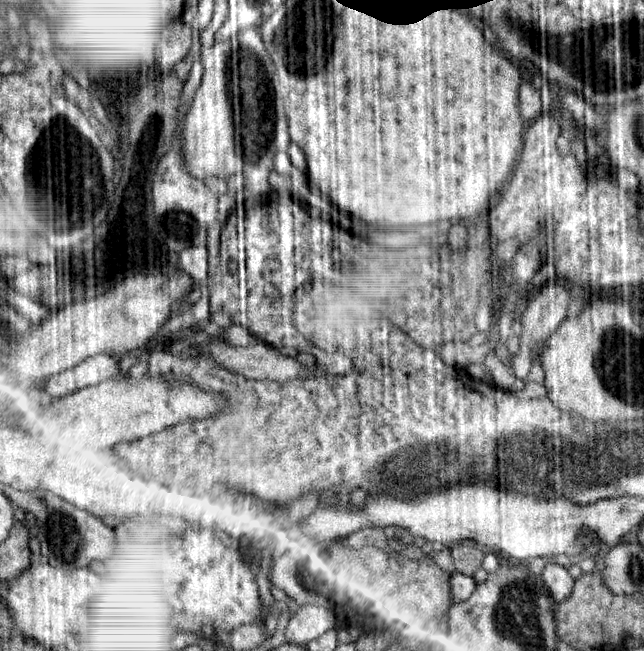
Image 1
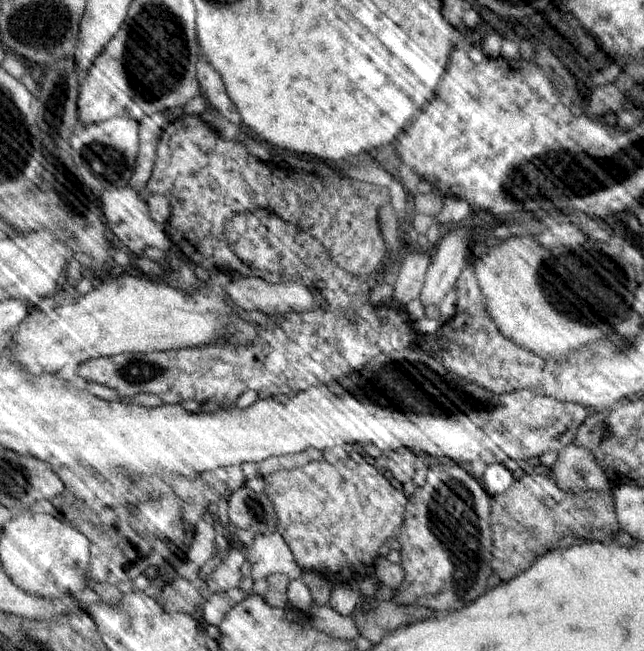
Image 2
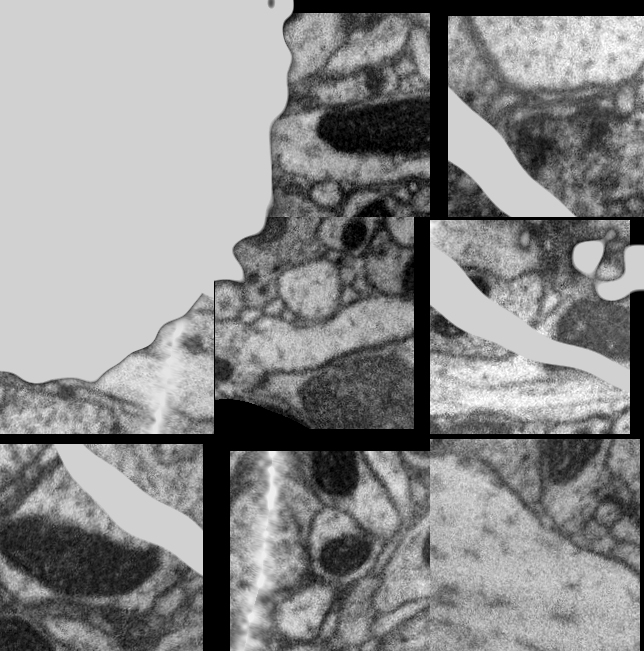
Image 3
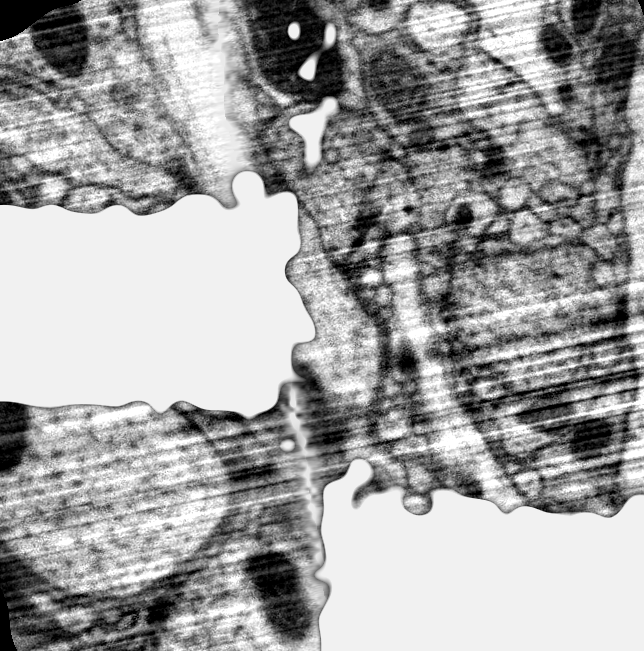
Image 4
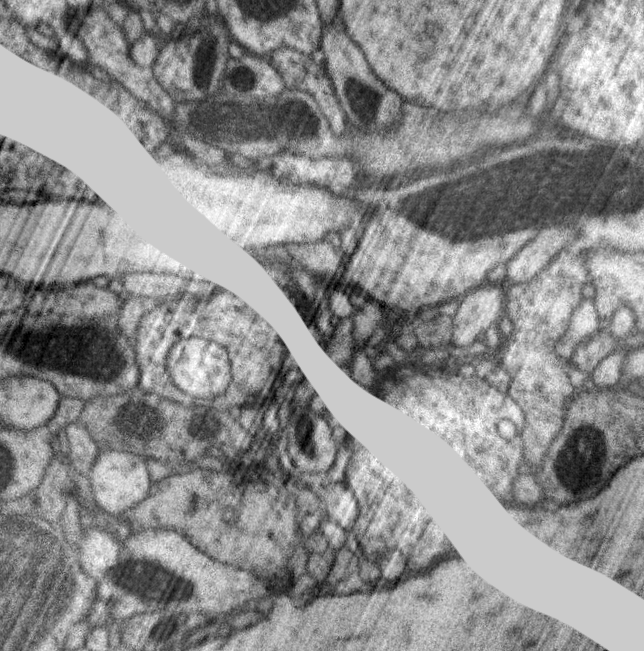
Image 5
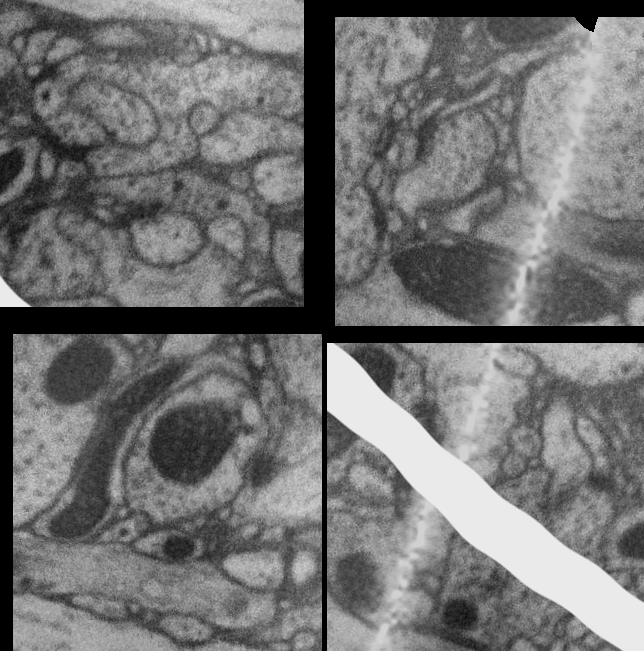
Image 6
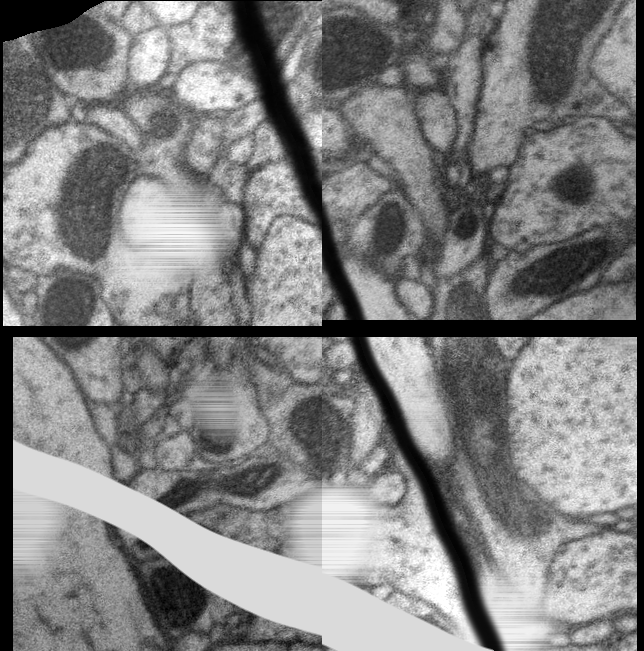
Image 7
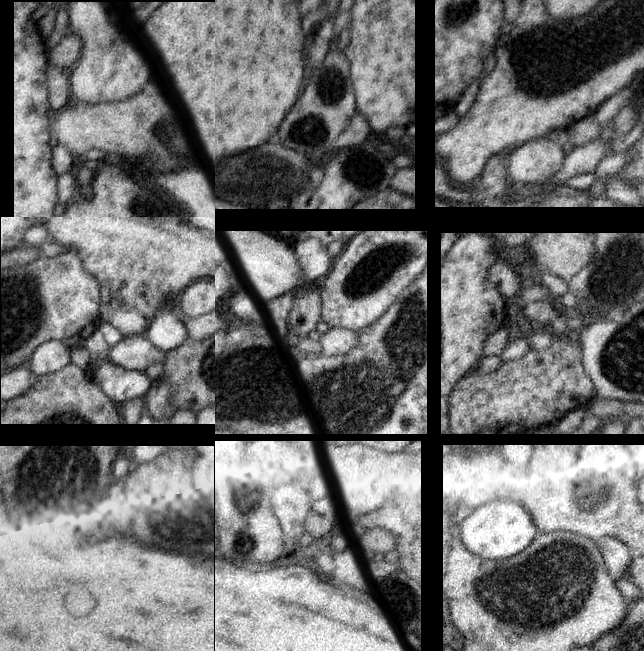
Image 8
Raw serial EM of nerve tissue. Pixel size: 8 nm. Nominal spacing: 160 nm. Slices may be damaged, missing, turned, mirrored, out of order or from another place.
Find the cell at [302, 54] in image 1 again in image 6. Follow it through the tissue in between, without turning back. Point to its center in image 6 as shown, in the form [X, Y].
[616, 123]

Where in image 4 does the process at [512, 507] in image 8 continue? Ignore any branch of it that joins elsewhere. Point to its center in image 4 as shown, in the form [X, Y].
[435, 26]

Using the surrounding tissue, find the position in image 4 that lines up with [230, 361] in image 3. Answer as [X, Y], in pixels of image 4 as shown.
[547, 56]

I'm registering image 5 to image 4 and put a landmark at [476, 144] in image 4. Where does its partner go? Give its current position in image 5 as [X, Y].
[238, 477]

